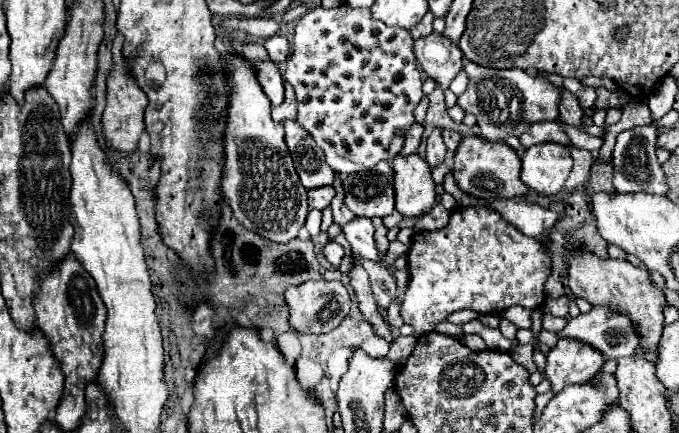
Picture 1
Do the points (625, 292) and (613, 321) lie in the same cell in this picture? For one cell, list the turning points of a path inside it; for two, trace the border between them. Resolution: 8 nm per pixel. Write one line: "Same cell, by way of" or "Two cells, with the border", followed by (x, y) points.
Two cells, with the border (593, 305), (611, 305), (615, 310), (627, 313), (640, 332), (642, 353)

